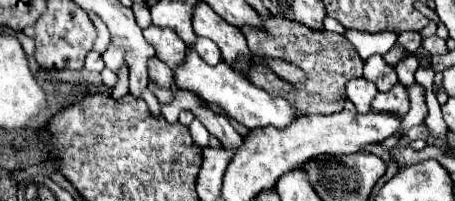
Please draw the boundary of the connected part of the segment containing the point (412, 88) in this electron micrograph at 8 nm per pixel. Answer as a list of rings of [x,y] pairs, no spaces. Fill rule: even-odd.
[[[415,83],[415,85],[409,85],[405,89],[407,89],[407,95],[409,95],[409,111],[403,117],[398,131],[381,143],[387,149],[395,147],[405,133],[410,140],[421,139],[425,142],[429,135],[426,126],[421,124],[425,121],[425,117],[427,117],[423,85]]]

